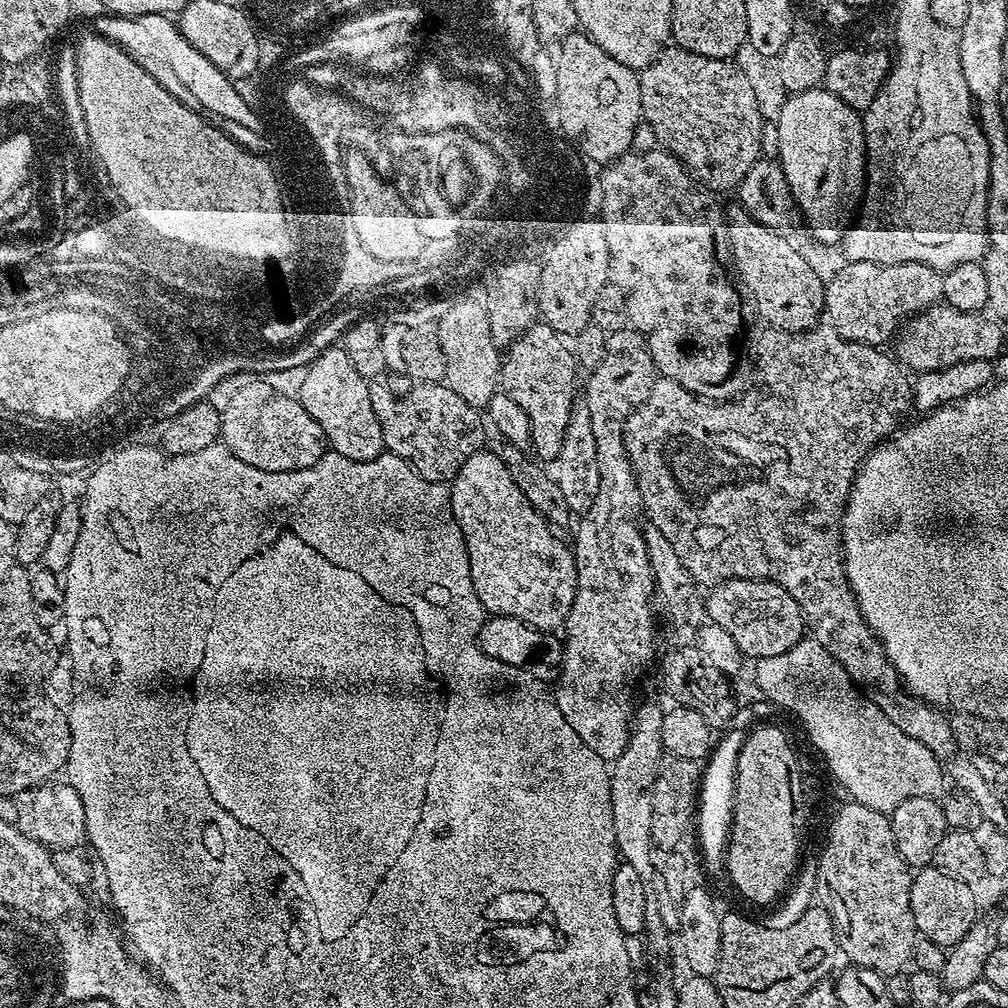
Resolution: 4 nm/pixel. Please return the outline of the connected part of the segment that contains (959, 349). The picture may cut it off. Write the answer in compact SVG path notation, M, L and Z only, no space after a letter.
M941 302L908 318L897 335L894 354L909 371L917 373L942 370L966 361L993 361L1004 350L1001 326L985 313L964 312Z

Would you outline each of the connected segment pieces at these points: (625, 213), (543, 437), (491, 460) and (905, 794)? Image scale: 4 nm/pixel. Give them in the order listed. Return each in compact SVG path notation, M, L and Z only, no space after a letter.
M659 147L646 153L629 150L601 172L604 173L600 176L598 218L606 226L606 250L610 254L608 279L626 294L629 325L644 335L652 364L660 376L678 382L705 400L733 399L741 388L738 381L728 379L736 364L736 339L744 316L740 313L741 293L729 269L724 269L716 257L716 235L719 232L721 235L726 224L725 213L724 216L720 213L716 201L719 199L693 180L692 173L678 157Z
M543 322L529 325L503 353L499 387L514 398L514 402L522 406L526 418L530 418L530 448L541 461L555 461L559 454L570 419L571 403L578 394L576 372L578 365L569 341Z
M488 451L470 454L470 458L462 462L462 470L458 470L458 474L450 481L452 513L466 542L474 594L478 594L485 613L518 618L539 628L544 634L555 628L557 631L570 614L570 606L574 606L576 597L576 557L573 549L569 545L567 548L555 536L553 525L527 501L526 495L514 484L500 455Z
M812 646L812 649L804 656L804 665L800 672L788 676L784 680L785 657L775 656L765 660L755 661L756 684L765 692L765 697L774 702L784 703L785 709L793 717L802 719L808 729L811 729L812 736L815 736L816 744L827 752L827 761L830 768L840 779L844 779L848 788L860 797L860 800L867 801L874 810L890 814L898 805L908 798L926 798L927 796L939 797L946 788L946 777L944 769L938 758L917 742L910 738L874 706L868 697L853 684L852 679L846 674L846 670L826 650L819 646Z

